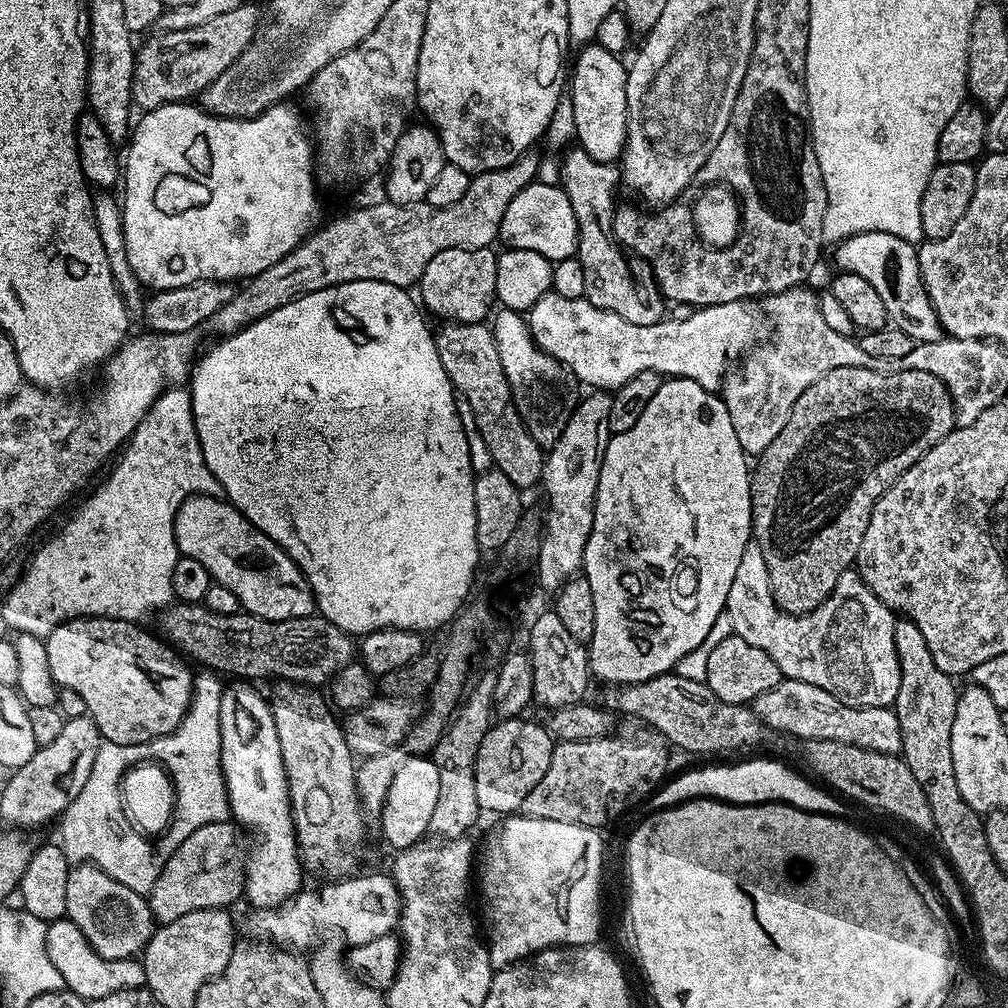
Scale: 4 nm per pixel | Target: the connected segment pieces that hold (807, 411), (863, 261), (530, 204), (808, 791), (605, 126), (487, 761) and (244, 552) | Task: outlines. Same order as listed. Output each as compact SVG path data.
M842 366L838 370L830 370L830 374L822 374L822 378L818 378L818 382L811 384L808 389L801 394L798 402L794 402L794 410L790 414L790 418L786 418L786 426L782 426L782 430L778 430L778 438L774 438L774 442L770 442L770 446L766 446L764 452L759 453L757 462L754 464L752 472L752 535L754 542L762 550L762 558L766 558L766 570L770 578L770 586L772 587L772 596L776 600L776 605L783 612L788 612L791 616L804 616L808 612L812 612L822 602L826 602L826 598L834 590L834 586L838 586L838 578L842 578L842 574L849 571L856 563L856 555L858 554L858 546L862 546L862 534L866 534L866 526L870 526L870 514L874 510L876 500L882 498L882 494L886 494L886 490L890 490L890 486L894 486L894 482L898 482L898 478L902 474L906 474L906 470L910 470L910 466L914 466L914 462L918 462L918 458L922 458L922 454L926 454L934 446L938 446L938 442L942 442L942 438L946 438L946 434L950 434L953 428L957 427L956 407L952 401L952 395L946 390L946 386L938 378L934 378L934 374L926 374L926 370L898 370L897 372L879 372L878 370L866 370L858 366Z
M859 232L839 241L836 248L836 268L842 272L853 272L858 278L866 278L874 290L886 302L889 321L895 327L906 330L910 338L919 343L941 339L940 319L924 288L920 263L916 257L917 245L906 242L894 234L885 232Z
M539 181L528 184L510 200L500 223L499 239L505 247L534 250L552 263L575 256L577 238L577 218L563 188Z
M744 760L741 764L716 764L713 768L692 768L681 776L674 776L652 793L650 803L653 804L653 809L674 808L678 804L687 804L689 800L707 798L726 804L789 804L803 812L817 812L826 818L845 815L845 801L839 795L819 783L811 784L802 773L787 768L780 760Z
M585 44L579 49L576 61L571 61L570 72L572 68L572 100L574 106L574 126L576 127L575 143L590 158L594 158L603 164L611 164L619 161L624 154L624 143L628 137L626 122L628 121L628 111L626 110L626 78L628 69L625 61L620 61L621 57L612 52L609 48L603 48L601 44Z
M504 718L493 723L486 738L482 738L482 746L478 746L474 787L478 789L478 802L485 813L519 813L522 802L542 782L542 774L550 766L554 737L543 723L516 719L520 718Z
M212 494L188 497L176 512L174 534L181 553L202 562L213 581L232 591L241 609L252 616L289 620L316 612L316 595L302 570L227 499Z

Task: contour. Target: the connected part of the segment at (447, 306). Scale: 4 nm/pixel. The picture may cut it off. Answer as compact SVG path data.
M451 248L430 258L430 266L426 266L418 285L423 307L441 316L439 319L444 322L478 324L487 321L496 300L496 258L497 253L492 248Z

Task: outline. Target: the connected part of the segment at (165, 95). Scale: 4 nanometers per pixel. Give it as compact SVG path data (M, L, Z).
M241 2L234 10L226 14L218 14L218 18L210 18L210 22L202 22L202 26L190 26L186 30L174 30L173 32L157 31L157 36L149 35L144 45L136 48L136 65L132 75L132 99L135 107L140 110L157 108L163 104L179 104L191 101L199 97L222 70L226 70L246 50L253 38L256 37L261 27L260 12L254 5Z

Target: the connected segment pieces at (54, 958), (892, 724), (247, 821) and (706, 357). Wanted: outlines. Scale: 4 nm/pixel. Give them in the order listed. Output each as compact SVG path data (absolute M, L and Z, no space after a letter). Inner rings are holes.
M70 919L53 920L46 934L46 950L50 961L60 972L67 991L78 994L86 1002L116 993L120 989L138 989L146 986L143 961L130 959L103 959L86 942L85 935Z
M781 679L774 690L766 690L766 694L758 694L758 698L750 705L758 719L764 723L765 729L776 732L789 732L797 736L800 742L806 740L833 740L843 744L853 744L866 750L874 750L882 754L893 755L900 752L900 727L895 711L891 707L886 708L855 708L846 706L846 702L838 702L834 694L826 694L822 686L810 686L810 682L798 682L797 680Z
M236 680L232 682L228 687L225 687L222 696L222 702L219 706L219 726L220 733L222 734L222 750L220 751L220 757L222 758L222 768L224 781L227 786L228 806L231 817L241 826L246 826L248 829L258 833L258 840L260 844L256 845L253 849L250 848L245 859L244 869L244 898L245 901L249 901L252 904L252 908L264 911L268 908L278 908L285 901L292 899L297 892L301 891L302 885L302 874L304 875L304 867L299 855L299 848L296 842L296 829L293 826L291 804L289 802L289 786L288 786L288 775L285 773L284 763L282 762L281 754L281 743L278 740L277 727L274 724L272 707L269 701L254 688L251 683Z
M548 291L526 313L534 343L557 360L592 390L615 390L634 374L658 372L664 378L698 382L716 392L723 385L728 363L739 361L757 343L756 312L748 300L697 307L690 318L659 320L650 326L634 326L610 310L602 310L589 300L562 298Z

